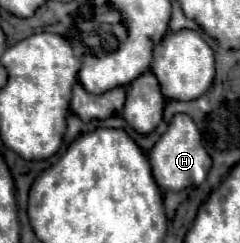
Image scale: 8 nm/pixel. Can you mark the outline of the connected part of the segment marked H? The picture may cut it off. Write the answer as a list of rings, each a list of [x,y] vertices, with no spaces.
[[[178,113],[172,117],[166,133],[148,151],[148,159],[152,165],[152,175],[164,191],[168,191],[168,189],[180,191],[180,189],[190,187],[190,185],[200,185],[206,179],[206,173],[212,165],[212,159],[202,145],[202,137],[198,133],[196,123],[184,113]]]

